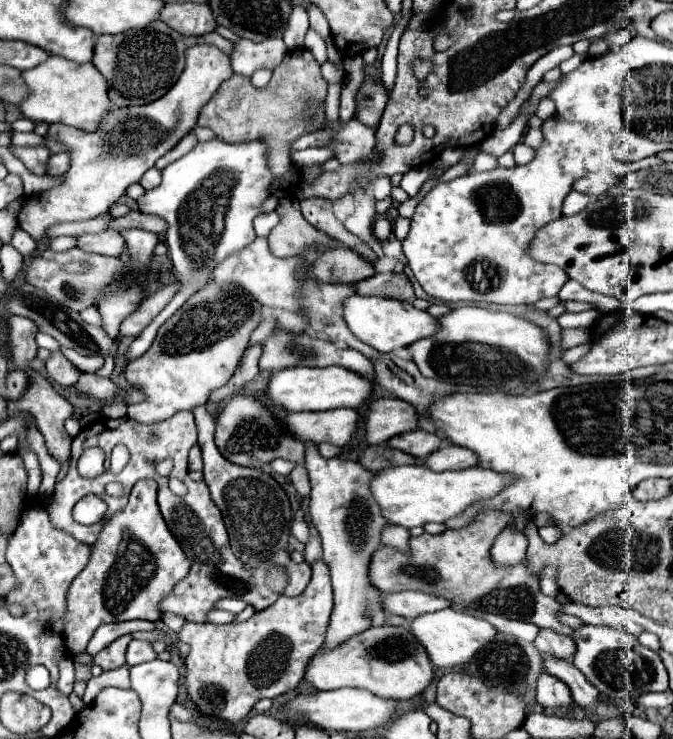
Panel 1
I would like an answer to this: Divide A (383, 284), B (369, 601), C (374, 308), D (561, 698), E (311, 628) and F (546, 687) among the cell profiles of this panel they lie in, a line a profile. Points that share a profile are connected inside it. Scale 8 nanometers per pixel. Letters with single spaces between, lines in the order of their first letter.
A
B
C
D F
E

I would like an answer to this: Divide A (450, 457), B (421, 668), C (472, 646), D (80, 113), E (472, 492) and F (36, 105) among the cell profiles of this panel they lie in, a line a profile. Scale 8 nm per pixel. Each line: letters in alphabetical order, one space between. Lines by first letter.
A
B
C
D F
E

